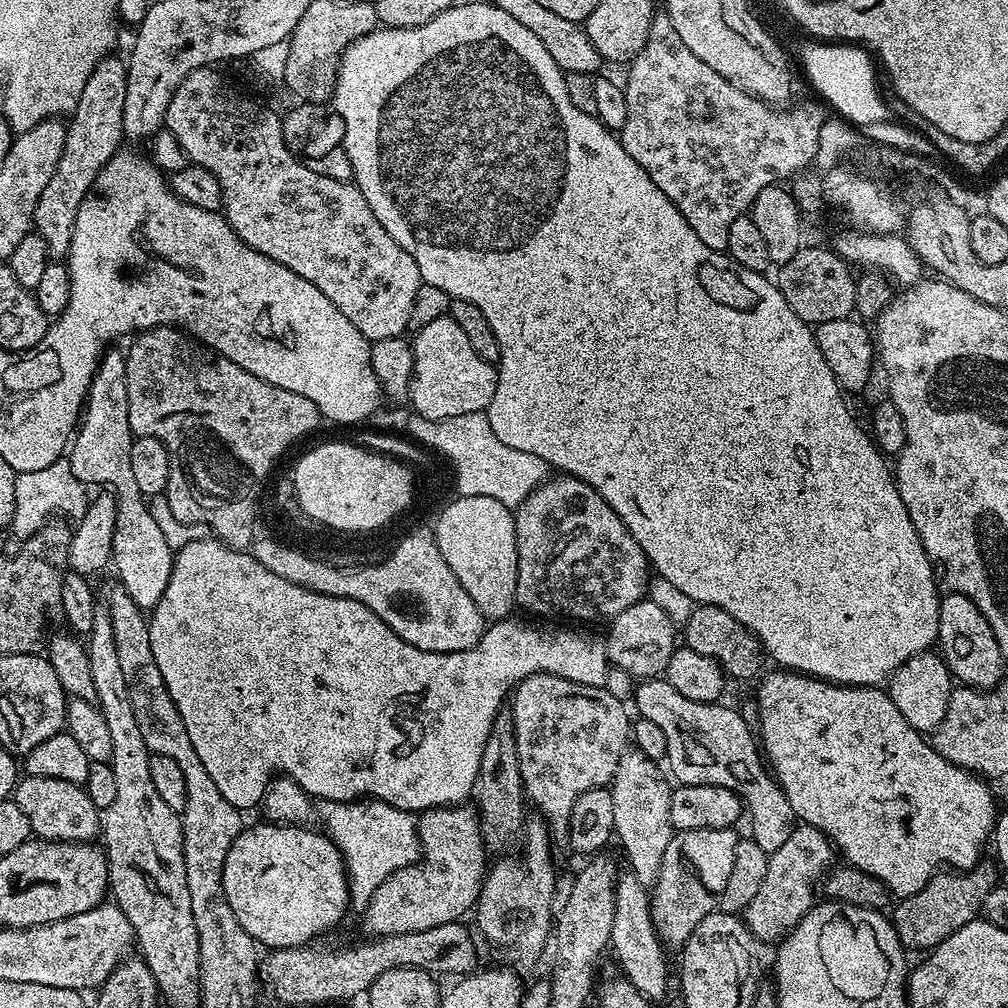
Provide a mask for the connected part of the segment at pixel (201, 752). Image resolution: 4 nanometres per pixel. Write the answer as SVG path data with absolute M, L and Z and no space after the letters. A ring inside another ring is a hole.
M205 538L184 544L175 553L165 592L155 608L151 609L148 629L150 647L154 649L154 662L158 662L158 670L162 670L162 679L166 681L166 690L170 690L174 706L178 706L178 714L182 714L182 722L186 722L186 734L190 734L190 742L198 753L198 759L202 761L202 766L206 766L206 771L210 773L210 778L214 778L222 798L226 798L230 806L241 810L252 808L255 804L257 807L263 801L269 784L279 774L291 778L303 792L317 801L371 798L386 802L398 810L419 814L428 808L463 805L467 801L464 799L473 795L478 770L482 766L482 752L486 750L486 738L490 738L490 730L498 724L496 715L503 704L505 707L512 689L530 678L530 674L558 674L558 678L595 688L603 688L609 683L608 645L603 639L583 636L572 628L531 628L520 620L512 619L505 618L489 623L479 642L466 650L422 650L394 634L394 630L390 630L390 626L386 626L386 622L382 622L382 618L378 618L378 614L374 614L374 610L370 610L362 602L318 594L294 582L286 582L286 578L278 578L274 570L266 570L262 562L252 557L251 551L230 548L215 538Z

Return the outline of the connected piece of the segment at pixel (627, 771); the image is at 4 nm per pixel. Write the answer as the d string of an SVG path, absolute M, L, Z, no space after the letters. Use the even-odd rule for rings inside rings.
M629 750L618 762L610 791L614 798L614 836L624 847L624 856L628 859L631 875L642 882L642 886L651 889L655 885L666 846L670 846L674 829L670 822L670 798L673 785L669 777L660 773L661 765L646 758L646 754Z

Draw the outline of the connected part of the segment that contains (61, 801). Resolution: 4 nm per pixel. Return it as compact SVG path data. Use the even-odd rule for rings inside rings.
M25 775L14 789L14 799L30 822L33 837L82 844L95 841L101 835L101 809L90 802L90 794L86 794L84 787L74 782L53 776Z

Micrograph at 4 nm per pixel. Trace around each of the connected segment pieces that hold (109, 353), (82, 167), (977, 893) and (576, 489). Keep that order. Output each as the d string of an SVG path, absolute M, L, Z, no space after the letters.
M107 349L100 357L99 365L92 376L88 399L85 400L85 410L68 450L68 461L71 472L81 484L112 487L118 511L149 512L149 503L141 494L134 472L130 470L130 450L134 437L129 424L126 354L121 349L114 349Z
M116 54L105 56L90 74L86 86L82 86L82 94L70 113L72 121L69 119L66 124L68 133L66 146L62 146L62 158L58 158L54 175L50 182L46 182L46 190L42 190L38 206L34 206L32 219L35 235L46 242L49 257L67 257L80 204L96 181L96 175L104 169L105 162L125 141L124 111L128 70L129 65L123 64Z
M972 868L969 872L940 870L918 890L918 894L903 897L897 903L900 905L891 909L890 919L905 949L937 948L943 940L950 938L950 934L954 934L954 930L962 930L966 922L977 919L986 902L986 894L990 894L990 890L998 884L997 869L993 868Z
M556 474L545 480L520 503L519 508L515 509L514 519L516 521L516 549L518 550L516 604L519 607L524 607L528 612L537 612L540 616L569 616L572 620L604 620L603 622L608 622L613 616L622 614L622 610L645 599L650 579L650 565L642 546L638 546L638 542L634 542L634 534L630 534L630 530L624 525L622 518L618 518L618 514L614 514L614 510L606 502L606 498L602 498L602 494L598 494L598 490L594 490L577 476Z

